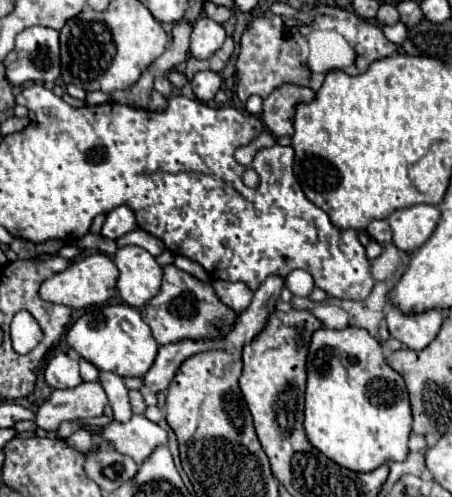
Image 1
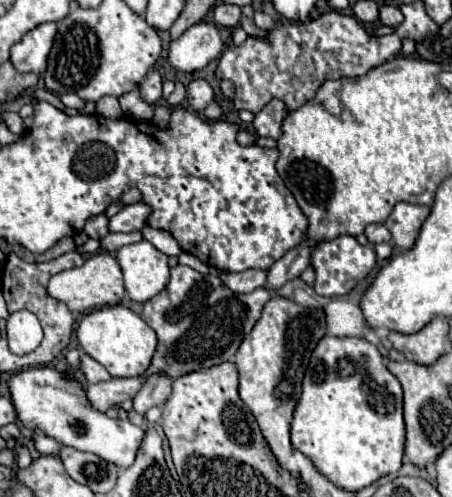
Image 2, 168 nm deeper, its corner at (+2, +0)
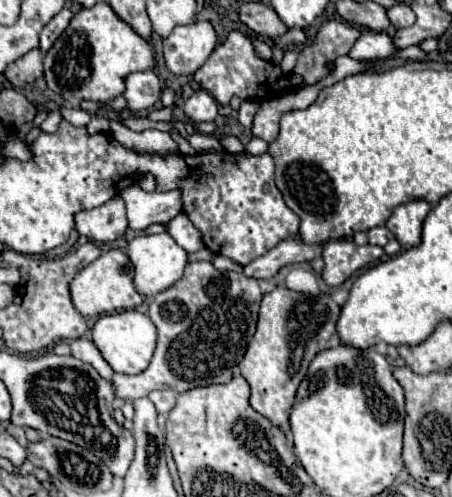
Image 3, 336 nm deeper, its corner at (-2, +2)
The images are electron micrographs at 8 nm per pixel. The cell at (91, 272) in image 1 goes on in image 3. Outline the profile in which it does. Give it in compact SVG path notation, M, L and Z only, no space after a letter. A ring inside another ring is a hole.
M108 250L98 260L88 264L82 272L78 272L78 276L72 280L70 292L76 310L82 316L90 316L90 318L100 314L120 312L120 310L132 310L144 302L142 294L138 294L134 286L134 266L122 250Z

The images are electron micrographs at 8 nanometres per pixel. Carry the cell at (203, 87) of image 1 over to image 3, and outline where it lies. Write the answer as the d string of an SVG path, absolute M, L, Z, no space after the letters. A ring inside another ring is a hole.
M196 90L186 102L184 102L184 114L190 118L194 124L200 122L214 122L218 114L218 104L216 100L206 92L206 90Z

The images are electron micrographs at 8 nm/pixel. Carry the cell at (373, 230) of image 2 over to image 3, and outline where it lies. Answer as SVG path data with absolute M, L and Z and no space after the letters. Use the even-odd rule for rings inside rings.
M376 226L372 230L368 230L368 242L370 244L378 244L378 246L386 246L388 240L392 240L394 234L386 228L386 226Z

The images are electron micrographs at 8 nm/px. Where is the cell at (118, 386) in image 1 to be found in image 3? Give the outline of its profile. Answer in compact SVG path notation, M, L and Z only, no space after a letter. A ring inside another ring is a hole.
M76 338L76 340L70 340L70 350L72 350L72 356L86 362L86 364L92 364L98 374L102 378L112 378L112 368L108 366L108 362L102 358L100 350L96 348L96 344L92 340L84 340L84 338Z

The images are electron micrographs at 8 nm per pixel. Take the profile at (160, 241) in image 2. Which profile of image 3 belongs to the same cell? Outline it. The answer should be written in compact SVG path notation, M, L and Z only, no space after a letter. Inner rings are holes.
M186 214L176 216L172 222L168 222L168 234L188 252L196 252L204 246L200 232L196 230L196 226L190 222L190 218Z

